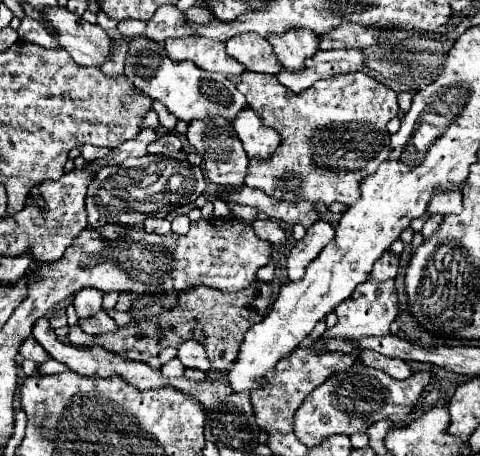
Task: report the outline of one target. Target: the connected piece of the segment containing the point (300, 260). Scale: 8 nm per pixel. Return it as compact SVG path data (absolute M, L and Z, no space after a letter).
M325 221L313 223L307 229L307 235L291 249L291 255L287 259L287 271L291 275L291 281L303 279L305 267L321 253L321 249L333 241L333 227Z

